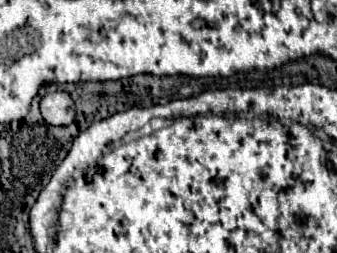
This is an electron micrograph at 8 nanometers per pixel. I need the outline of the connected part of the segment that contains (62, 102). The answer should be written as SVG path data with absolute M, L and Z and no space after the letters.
M64 91L44 95L40 101L40 111L48 125L70 125L76 115L74 101Z

